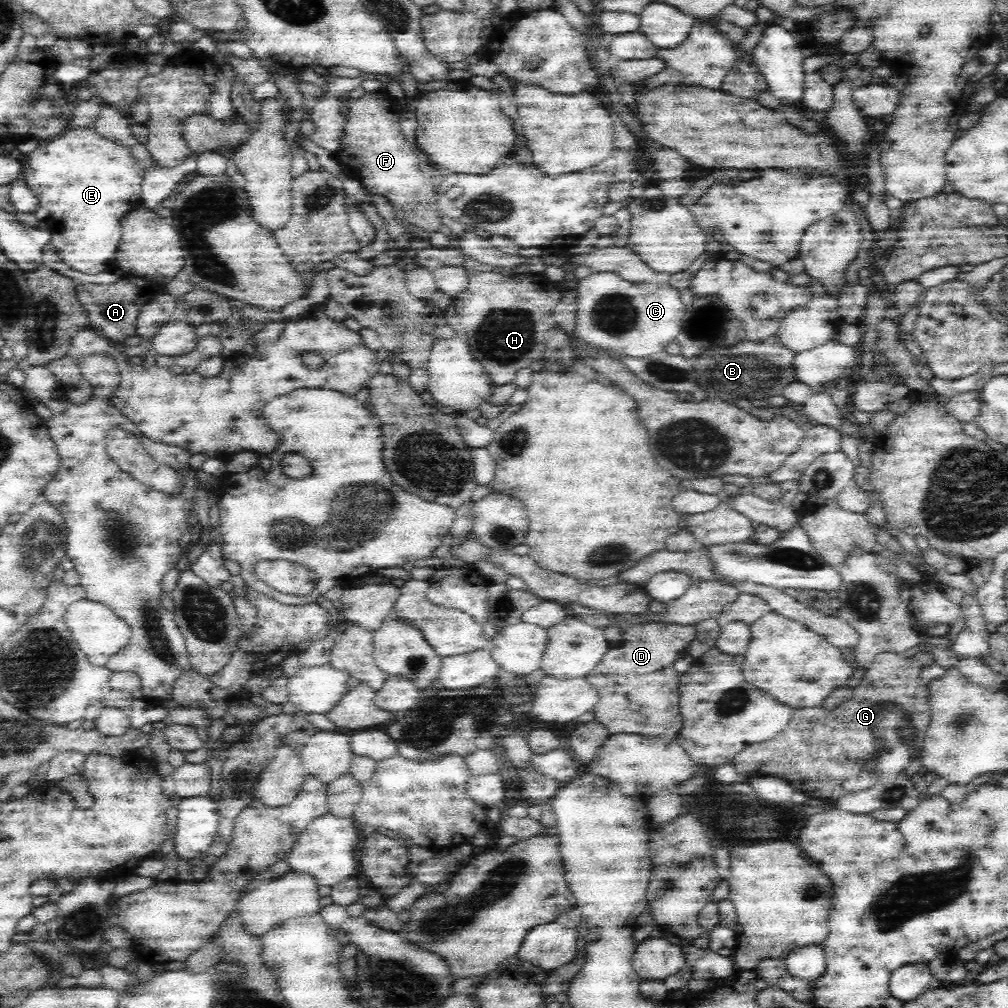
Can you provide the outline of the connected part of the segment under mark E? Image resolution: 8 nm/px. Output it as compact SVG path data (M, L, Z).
M76 127L46 142L46 146L38 146L29 154L27 163L23 181L34 192L39 206L50 212L50 218L64 224L49 230L54 248L62 250L58 254L62 262L82 274L116 269L121 220L141 206L140 188L145 175L131 152L88 127Z

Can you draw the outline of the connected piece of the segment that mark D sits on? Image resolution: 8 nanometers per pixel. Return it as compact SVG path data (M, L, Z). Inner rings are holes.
M651 622L636 623L624 627L622 644L607 650L590 678L591 685L599 693L596 708L592 712L596 722L604 724L604 728L610 734L639 734L644 738L676 740L680 734L683 720L678 712L678 696L680 696L678 694L678 678L680 673L675 671L674 664L679 656L686 653L695 634L695 625Z

